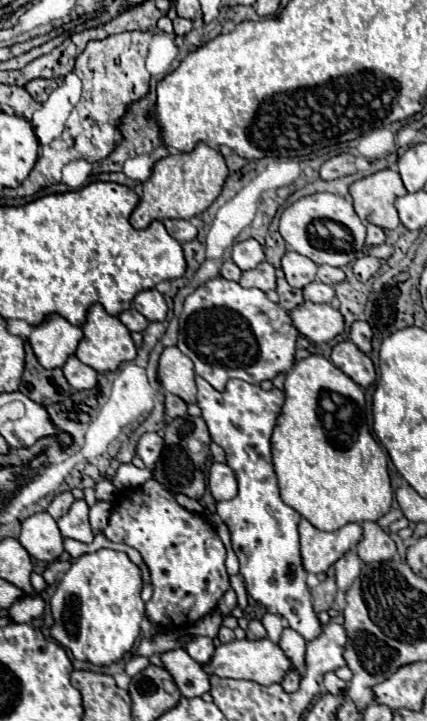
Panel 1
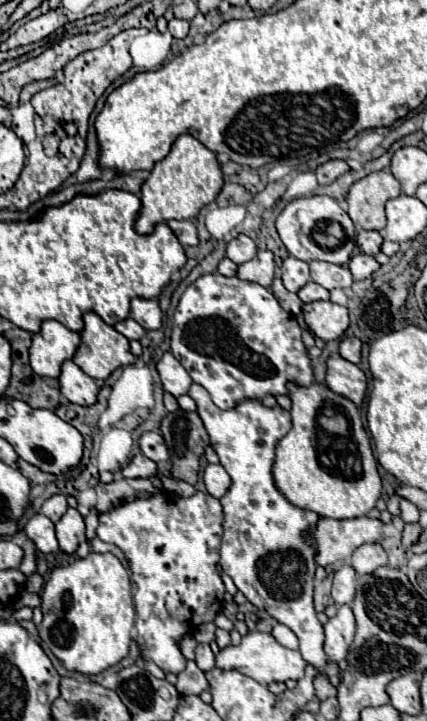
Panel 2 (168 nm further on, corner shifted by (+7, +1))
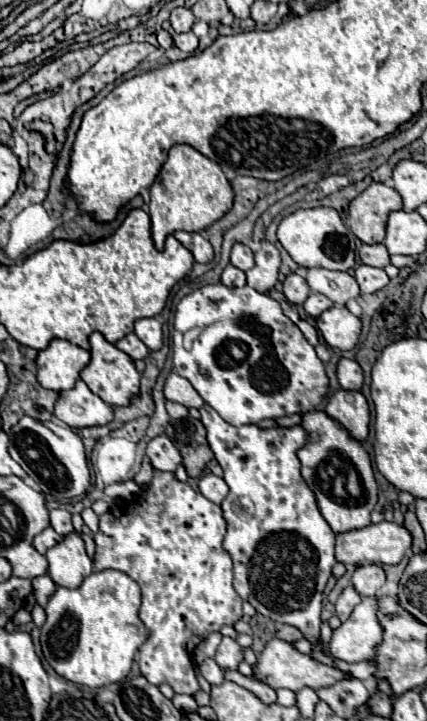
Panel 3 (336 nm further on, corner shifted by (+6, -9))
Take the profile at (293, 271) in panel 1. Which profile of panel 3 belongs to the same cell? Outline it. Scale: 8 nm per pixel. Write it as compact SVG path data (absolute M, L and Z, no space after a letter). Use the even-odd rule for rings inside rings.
M290 273L284 279L284 295L290 303L294 305L302 305L306 301L306 297L310 295L310 287L306 283L304 277L300 277L298 273Z

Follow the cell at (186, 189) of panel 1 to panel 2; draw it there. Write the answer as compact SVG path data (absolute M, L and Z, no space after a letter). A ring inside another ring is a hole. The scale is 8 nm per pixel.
M181 135L169 155L155 163L151 175L141 187L141 211L135 219L135 231L145 235L153 231L153 225L169 219L193 219L199 209L211 203L223 187L223 175L213 151L199 143L191 135Z

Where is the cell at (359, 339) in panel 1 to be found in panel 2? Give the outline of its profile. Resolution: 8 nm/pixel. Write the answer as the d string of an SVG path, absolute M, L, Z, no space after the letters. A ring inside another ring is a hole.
M351 335L341 339L341 347L339 347L339 355L345 357L351 363L359 363L361 361L361 339Z

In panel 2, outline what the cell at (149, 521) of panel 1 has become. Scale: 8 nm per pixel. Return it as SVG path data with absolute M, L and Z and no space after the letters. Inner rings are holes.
M157 493L147 499L135 499L123 503L109 513L99 515L97 537L107 543L115 543L131 563L133 581L137 583L135 593L135 629L137 629L137 645L143 657L155 661L163 671L179 673L185 667L185 657L179 651L177 639L183 633L193 633L195 627L201 623L213 621L217 611L223 605L225 585L217 575L217 561L219 561L219 545L221 545L221 505L215 497L195 493L193 497L184 498L171 493Z

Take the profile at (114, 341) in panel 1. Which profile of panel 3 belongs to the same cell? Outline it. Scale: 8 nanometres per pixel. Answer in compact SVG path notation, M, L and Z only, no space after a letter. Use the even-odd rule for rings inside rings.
M100 333L90 335L90 355L92 355L92 359L90 359L88 367L80 373L82 381L90 387L92 393L96 393L110 407L130 405L132 397L136 397L140 391L140 373L136 371L134 361L124 351L120 351L112 343L108 343Z

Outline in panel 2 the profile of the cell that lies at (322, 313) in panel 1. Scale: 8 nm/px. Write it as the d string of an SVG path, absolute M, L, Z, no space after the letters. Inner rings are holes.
M331 301L305 303L303 305L303 319L305 319L309 331L323 341L341 339L341 335L349 327L347 307L335 305Z

